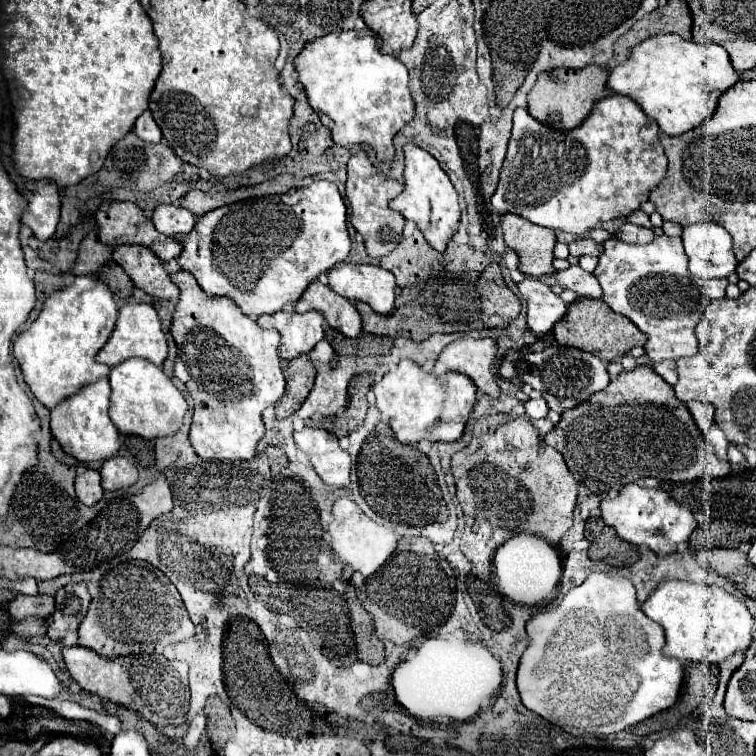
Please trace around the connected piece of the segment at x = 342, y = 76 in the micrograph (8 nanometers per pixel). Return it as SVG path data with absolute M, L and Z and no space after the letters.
M370 31L328 33L304 45L294 61L308 103L330 129L332 141L338 147L366 143L376 151L378 161L392 161L392 137L414 117L404 63L394 55L380 53L378 41Z

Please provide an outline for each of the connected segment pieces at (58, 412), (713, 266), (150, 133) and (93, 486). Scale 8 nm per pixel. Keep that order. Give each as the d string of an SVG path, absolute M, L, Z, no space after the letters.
M100 379L98 383L84 387L78 395L62 401L52 409L50 431L62 445L64 453L76 457L82 463L106 461L118 455L120 433L108 417L108 401L110 401L110 383L108 379Z
M696 223L682 231L690 273L700 279L726 279L736 269L732 237L718 223Z
M144 111L144 113L136 119L136 123L134 123L134 133L136 133L142 141L146 141L146 143L160 143L160 141L162 141L162 133L160 133L156 121L152 119L152 113L150 113L150 111Z
M94 469L82 471L76 477L76 495L84 505L88 505L88 507L96 505L104 495L104 489L100 485L100 473Z

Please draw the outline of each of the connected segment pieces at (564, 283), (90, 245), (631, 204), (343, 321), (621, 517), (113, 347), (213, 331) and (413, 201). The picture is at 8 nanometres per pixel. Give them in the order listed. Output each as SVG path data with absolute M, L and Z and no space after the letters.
M570 265L564 271L556 271L552 275L542 275L538 279L544 285L560 285L562 289L572 289L580 297L590 297L590 299L602 297L602 289L600 289L600 283L596 281L596 277L592 273L580 269L580 265Z
M90 231L80 247L78 247L78 259L74 263L74 269L70 271L72 275L92 275L96 273L112 255L112 247L110 245L102 245L96 237L94 231Z
M626 95L600 99L590 115L570 131L542 125L526 109L516 109L492 207L500 215L516 213L570 235L586 235L598 223L628 217L648 201L650 191L666 175L668 159L658 135L658 123Z
M314 281L308 285L308 289L302 293L302 297L296 301L294 311L306 313L306 311L320 311L328 325L332 329L342 331L346 337L358 337L362 331L362 319L356 311L354 303L334 293L328 285L322 285L320 281Z
M636 483L626 485L616 499L606 499L600 505L602 519L606 525L614 527L616 533L632 543L632 545L646 545L654 553L668 555L674 553L678 543L686 543L690 533L696 529L694 513L682 505L678 505L666 491L662 489L648 489Z
M128 303L120 309L118 323L116 323L108 343L104 345L104 349L98 353L96 361L114 367L130 357L140 357L140 359L148 359L154 365L162 365L166 355L168 355L168 343L166 343L166 335L162 331L162 321L160 321L156 309L152 305L144 305L144 303Z
M178 271L170 277L180 289L170 329L178 345L174 373L180 381L184 381L194 401L190 443L202 459L252 459L258 441L264 437L264 423L260 415L268 405L274 405L284 395L286 387L278 357L280 335L274 329L266 331L250 317L244 317L232 299L206 295L192 273Z
M408 143L404 145L406 167L404 167L404 191L390 201L390 207L402 213L406 219L414 221L418 229L424 233L426 241L440 253L444 253L448 241L458 231L460 221L460 207L458 207L458 193L452 187L448 175L440 167L440 163L424 149Z

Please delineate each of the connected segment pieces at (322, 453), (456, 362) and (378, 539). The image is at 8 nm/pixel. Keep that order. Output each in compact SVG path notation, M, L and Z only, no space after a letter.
M306 427L294 433L294 439L326 485L350 487L350 455L338 445L336 435Z
M456 339L450 343L438 357L432 373L442 375L448 371L468 375L474 385L490 397L500 395L500 387L496 377L492 375L492 363L496 357L496 341L494 339Z
M342 497L334 503L334 509L332 509L332 515L334 515L334 521L330 523L328 527L328 533L332 537L332 551L336 553L336 557L344 563L344 565L350 565L354 571L360 571L364 577L366 575L372 575L376 573L376 569L380 569L380 565L384 565L384 561L392 555L392 551L396 549L396 543L398 543L398 535L390 529L390 527L384 527L384 525L376 525L372 519L368 519L362 509Z

